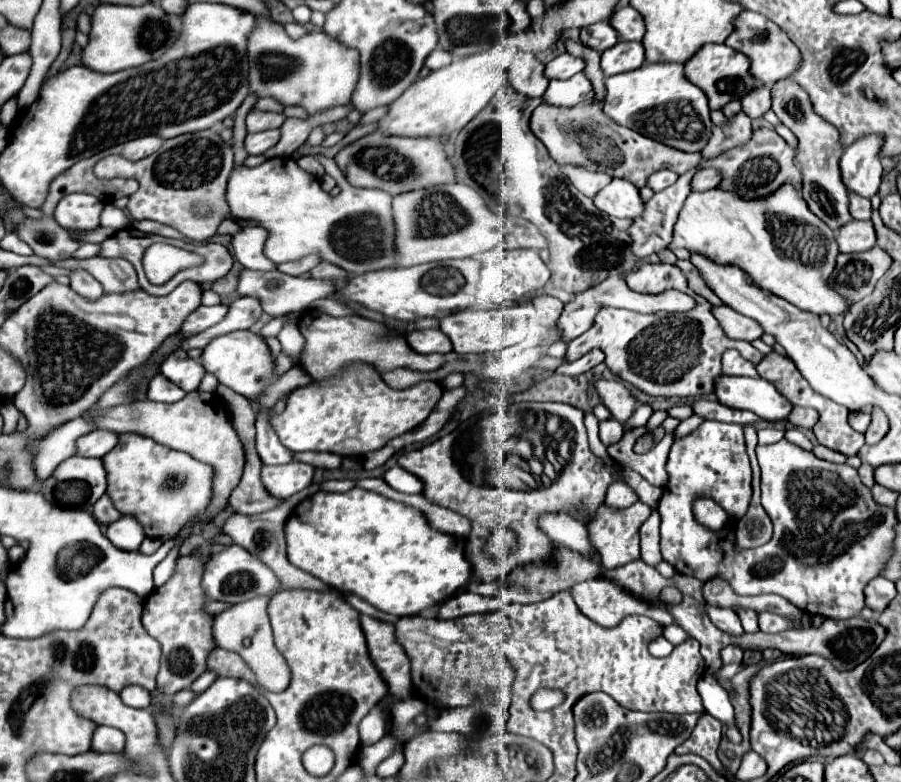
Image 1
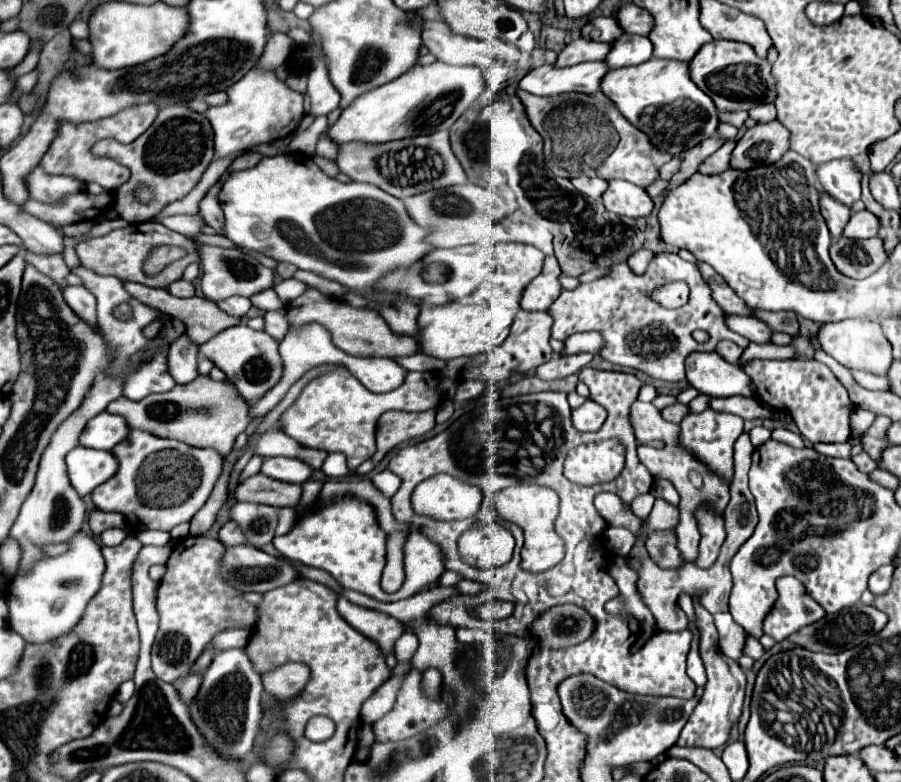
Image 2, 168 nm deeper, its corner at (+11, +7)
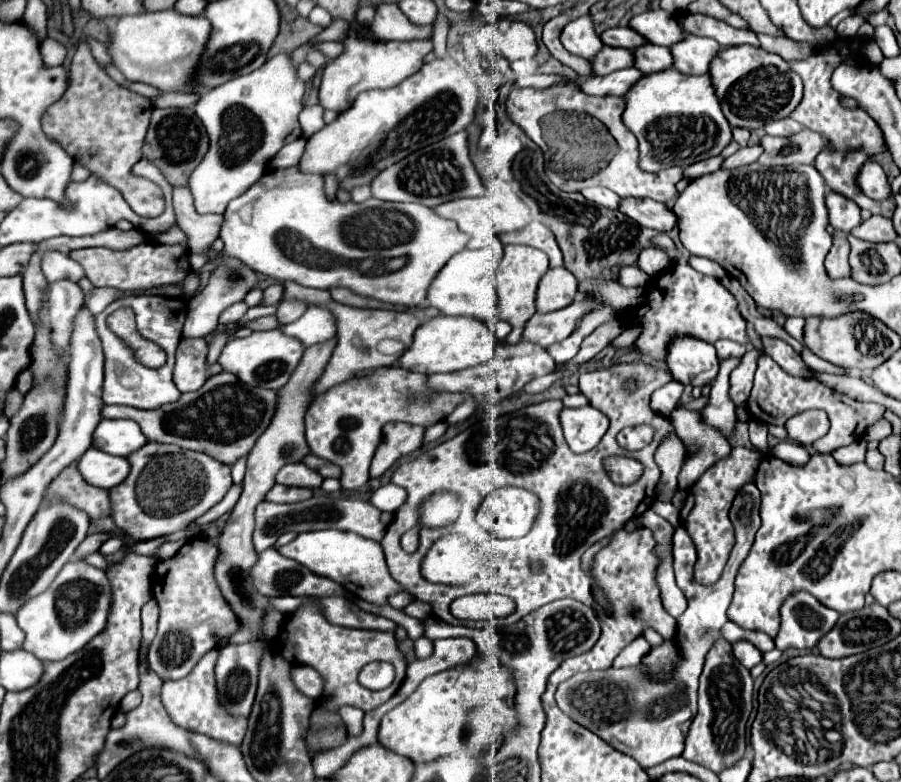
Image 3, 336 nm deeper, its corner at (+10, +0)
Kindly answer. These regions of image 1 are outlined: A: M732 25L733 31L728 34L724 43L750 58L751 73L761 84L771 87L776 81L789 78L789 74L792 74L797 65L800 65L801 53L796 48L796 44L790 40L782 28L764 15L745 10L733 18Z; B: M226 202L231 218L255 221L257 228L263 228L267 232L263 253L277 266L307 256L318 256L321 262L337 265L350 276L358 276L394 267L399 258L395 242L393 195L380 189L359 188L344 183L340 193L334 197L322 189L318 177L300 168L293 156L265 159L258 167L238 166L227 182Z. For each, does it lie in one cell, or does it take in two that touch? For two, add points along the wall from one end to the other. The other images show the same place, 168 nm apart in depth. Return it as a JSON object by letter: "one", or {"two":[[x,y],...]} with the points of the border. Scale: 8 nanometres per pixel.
{"A":"one","B":"one"}

